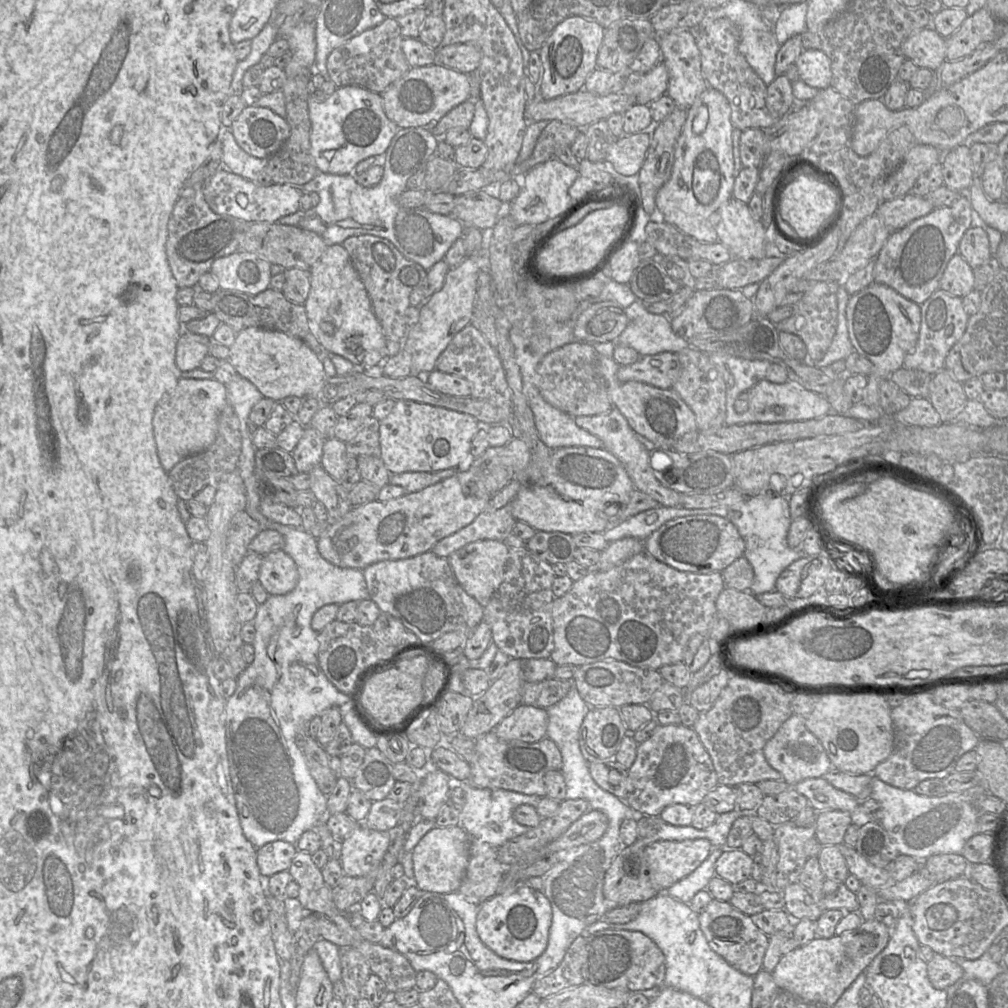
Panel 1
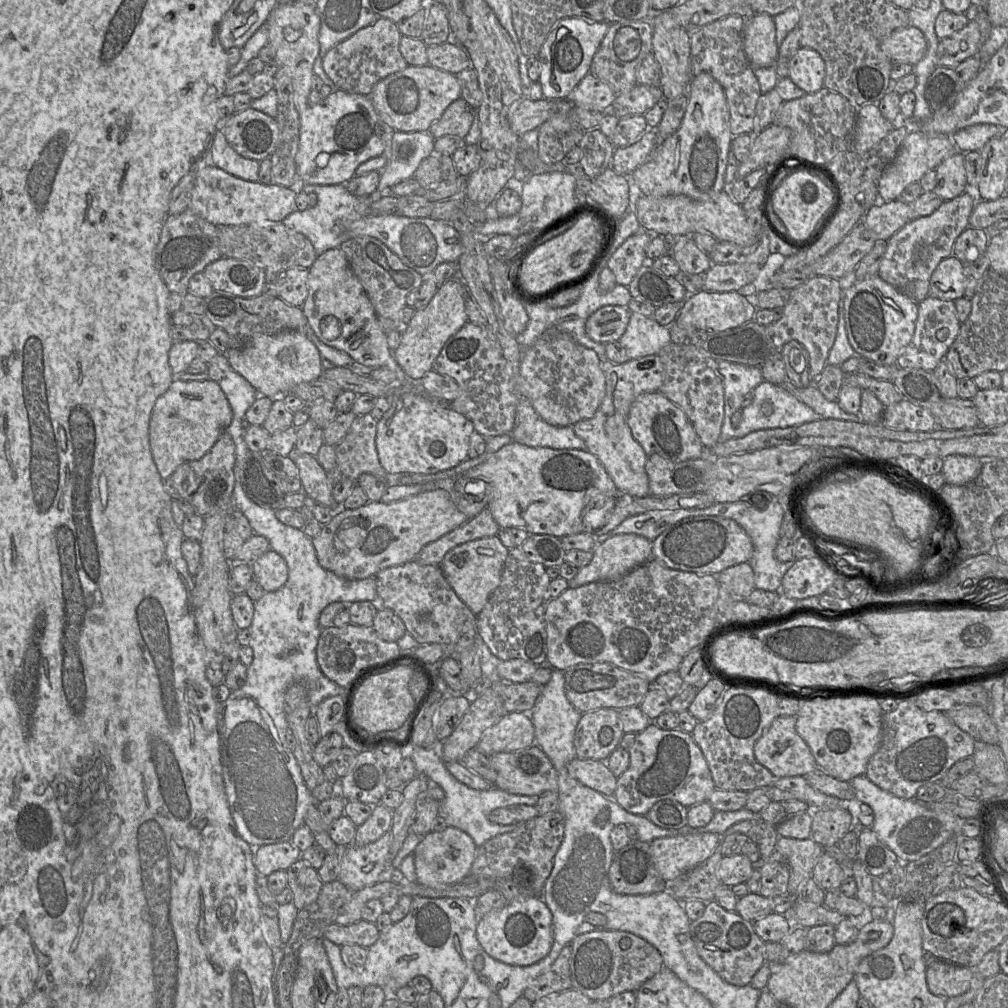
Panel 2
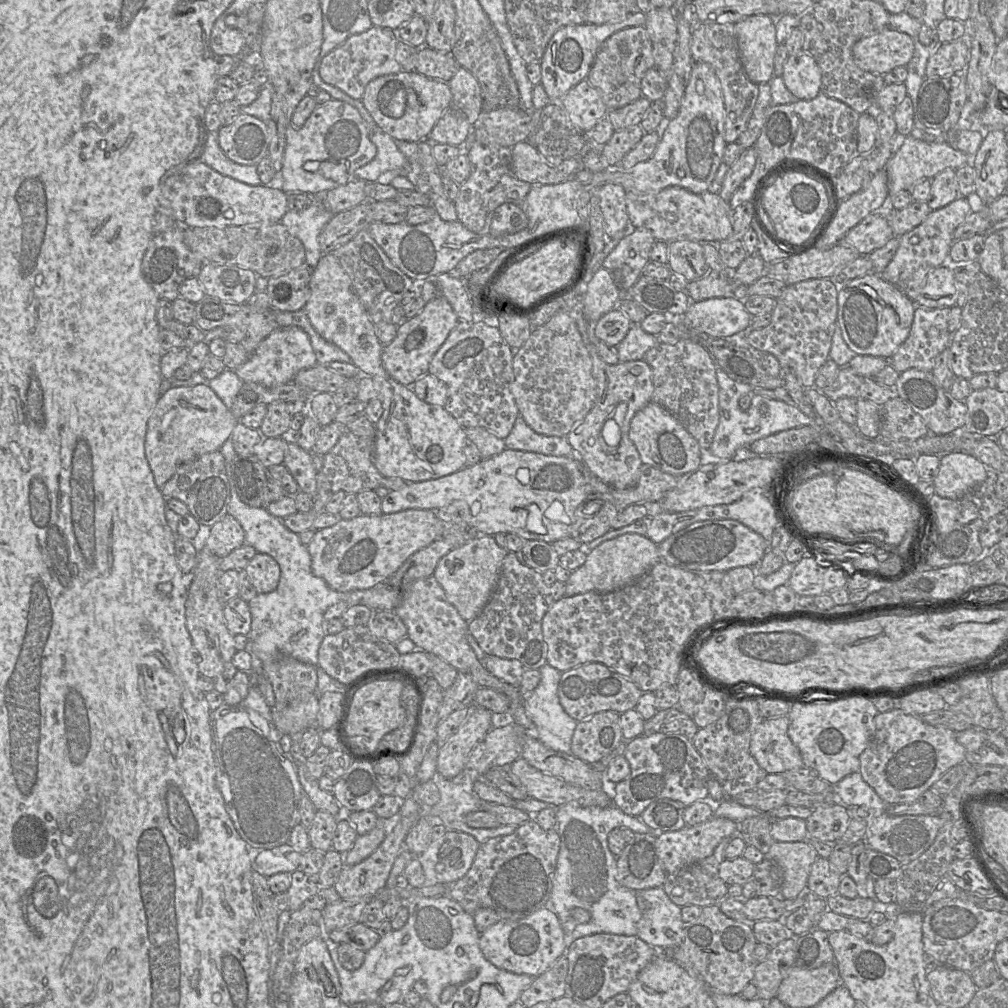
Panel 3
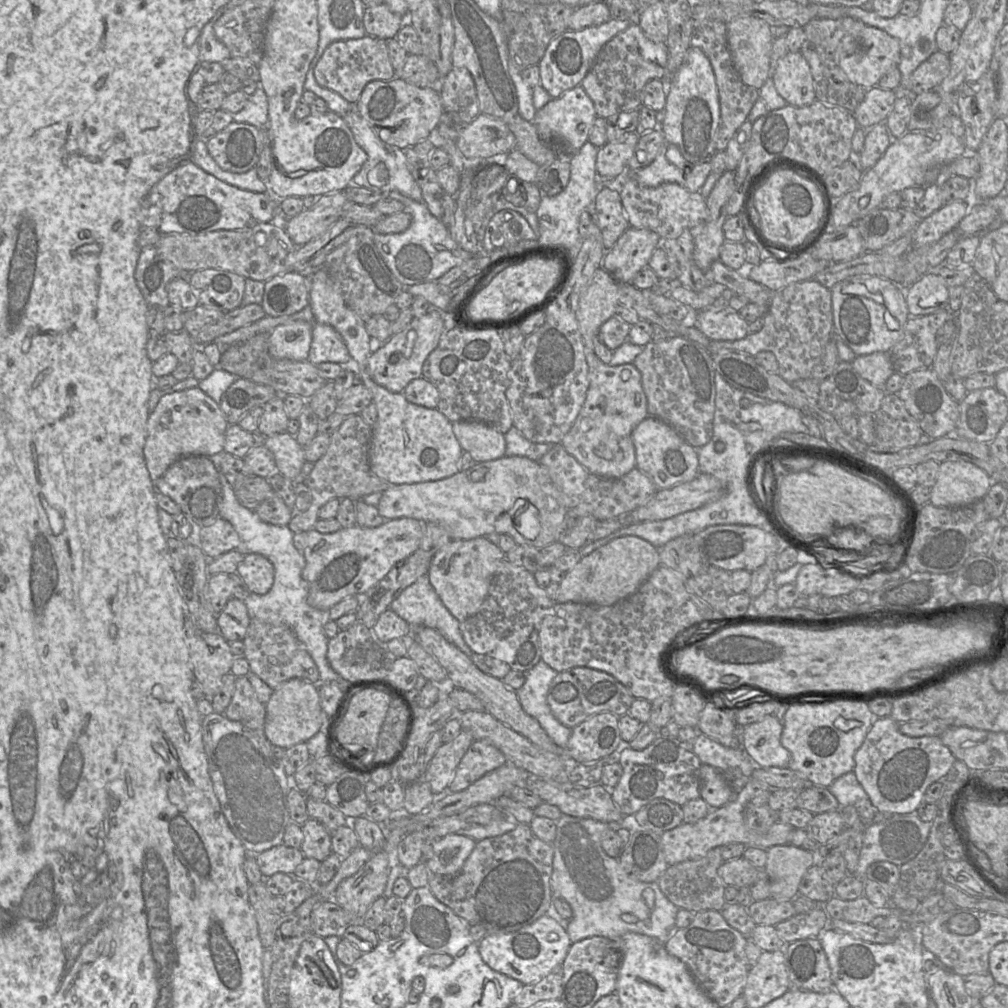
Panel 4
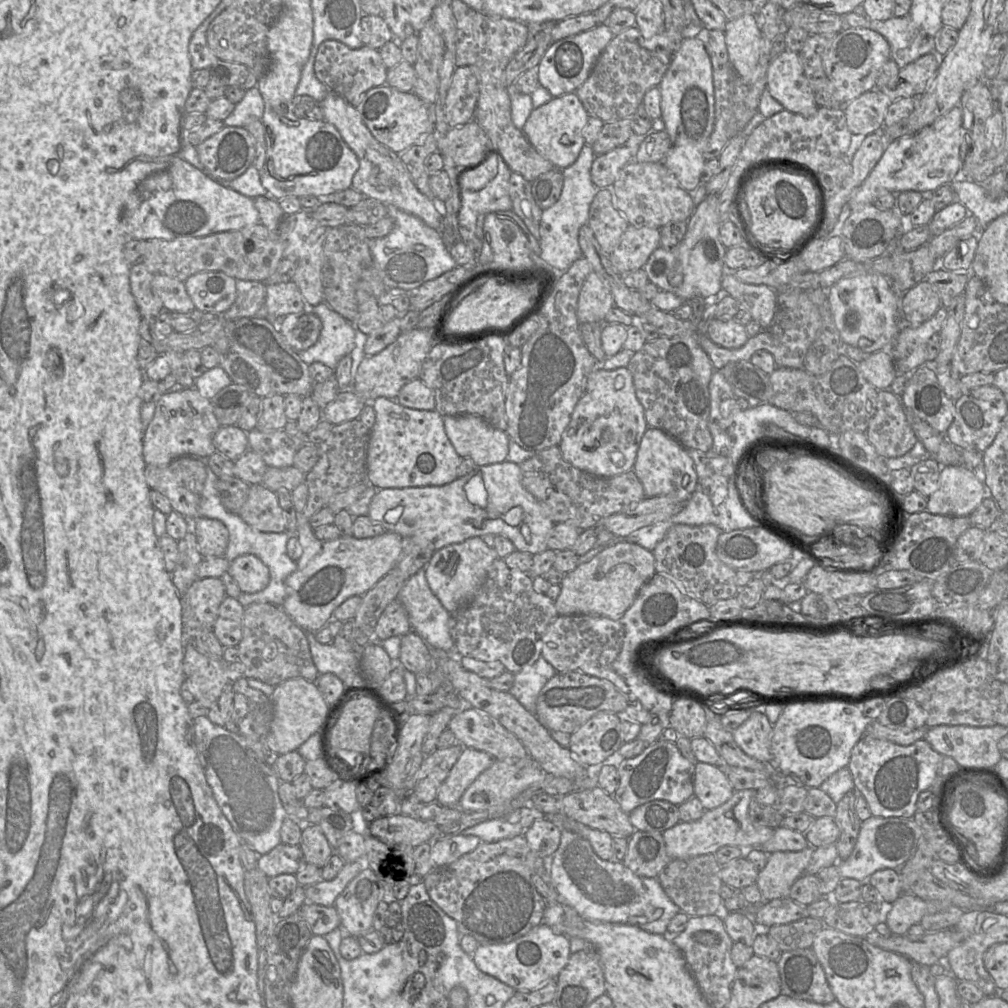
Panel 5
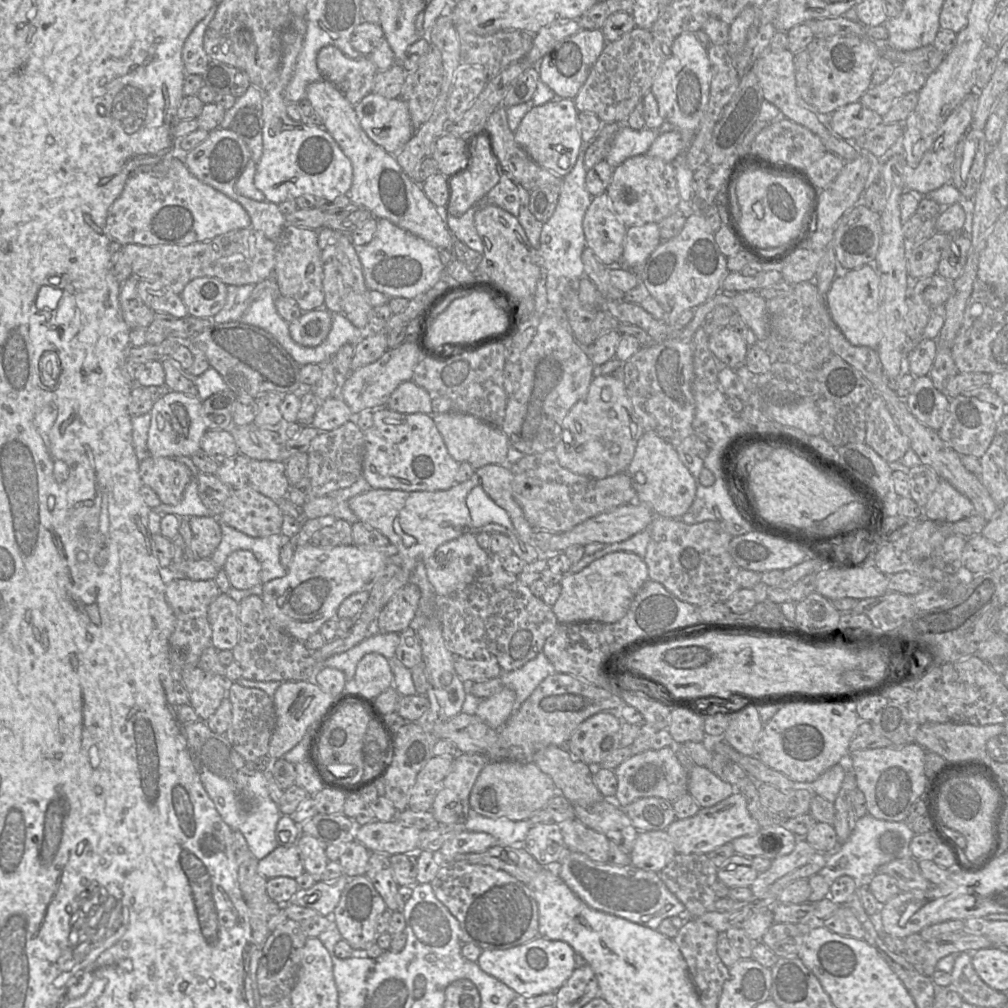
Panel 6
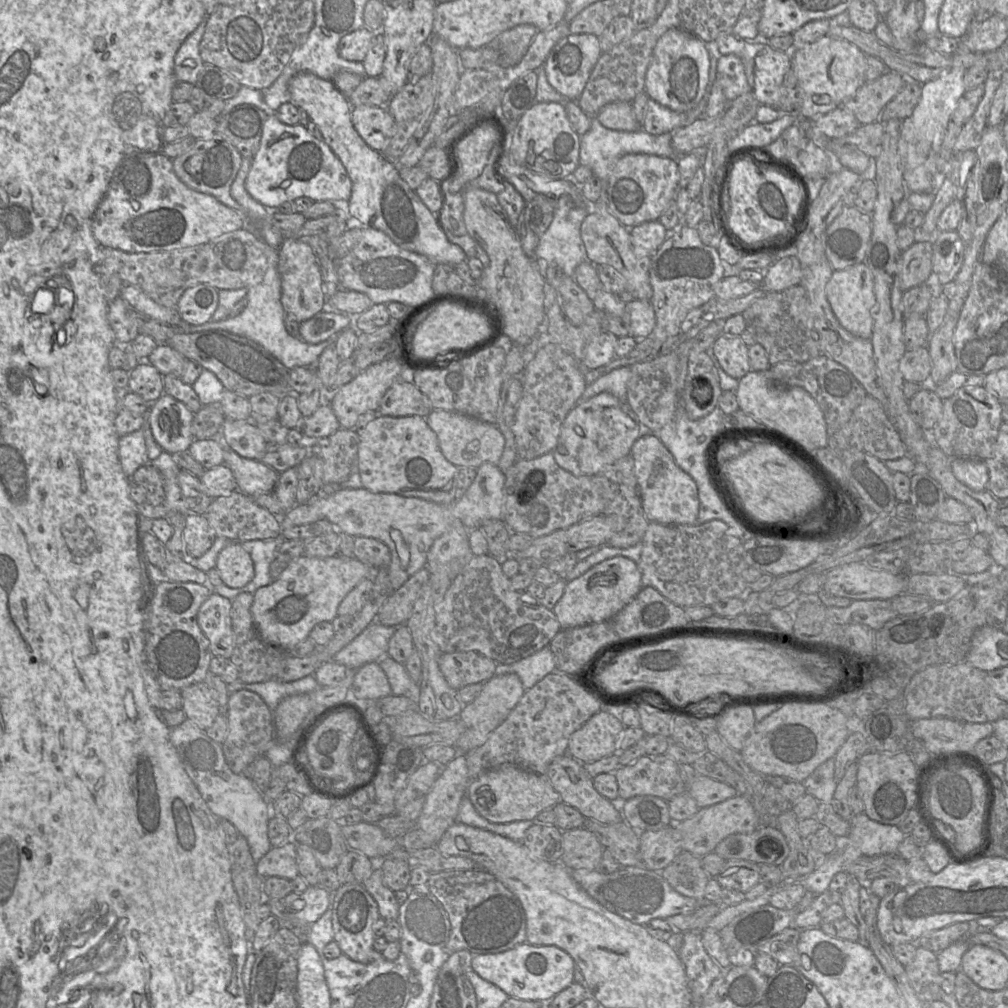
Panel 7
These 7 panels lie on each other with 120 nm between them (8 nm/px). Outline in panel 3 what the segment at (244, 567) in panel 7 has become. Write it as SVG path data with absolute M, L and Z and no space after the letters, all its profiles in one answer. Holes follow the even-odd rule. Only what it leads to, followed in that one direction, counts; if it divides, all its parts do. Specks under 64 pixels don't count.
M257 552L244 568L246 577L258 594L274 591L280 581L280 566L270 555Z

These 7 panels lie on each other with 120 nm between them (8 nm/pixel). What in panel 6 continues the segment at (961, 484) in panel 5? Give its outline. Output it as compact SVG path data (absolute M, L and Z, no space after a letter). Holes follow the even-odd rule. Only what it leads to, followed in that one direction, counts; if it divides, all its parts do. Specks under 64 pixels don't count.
M941 479L923 509L925 518L940 523L954 523L974 513L971 501L949 482Z

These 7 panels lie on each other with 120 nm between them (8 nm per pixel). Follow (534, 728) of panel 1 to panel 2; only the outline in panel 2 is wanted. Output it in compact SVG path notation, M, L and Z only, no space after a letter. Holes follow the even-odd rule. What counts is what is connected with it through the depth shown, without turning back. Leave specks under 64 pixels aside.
M511 712L488 728L477 749L487 756L514 752L535 744L534 726L528 713Z

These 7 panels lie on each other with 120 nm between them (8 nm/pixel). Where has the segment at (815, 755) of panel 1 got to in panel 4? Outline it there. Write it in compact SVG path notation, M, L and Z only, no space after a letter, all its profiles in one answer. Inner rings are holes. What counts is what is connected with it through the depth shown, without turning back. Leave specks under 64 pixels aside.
M774 715L742 728L742 745L756 767L786 768L790 752L781 744L783 724Z

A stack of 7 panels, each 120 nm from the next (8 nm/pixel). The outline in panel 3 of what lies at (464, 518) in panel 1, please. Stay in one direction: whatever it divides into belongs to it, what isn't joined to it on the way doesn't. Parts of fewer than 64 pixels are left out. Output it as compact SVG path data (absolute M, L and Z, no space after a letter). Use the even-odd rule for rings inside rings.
M409 509L391 514L360 514L352 519L340 519L331 527L317 530L307 545L307 549L311 557L313 574L322 578L331 589L346 592L368 589L384 582L402 566L407 558L435 540L442 538L443 535L444 522L432 510Z

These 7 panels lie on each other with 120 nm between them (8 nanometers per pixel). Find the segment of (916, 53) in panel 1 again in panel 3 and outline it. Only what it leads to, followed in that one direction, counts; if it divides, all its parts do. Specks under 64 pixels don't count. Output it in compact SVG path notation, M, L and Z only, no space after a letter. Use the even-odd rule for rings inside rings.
M887 27L857 41L852 55L862 70L883 76L897 67L906 67L914 51L911 36Z

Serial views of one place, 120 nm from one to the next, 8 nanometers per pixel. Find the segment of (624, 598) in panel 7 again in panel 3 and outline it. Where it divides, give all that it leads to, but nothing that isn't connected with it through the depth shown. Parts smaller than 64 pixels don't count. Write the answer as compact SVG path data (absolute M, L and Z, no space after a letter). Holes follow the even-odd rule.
M627 533L607 540L592 550L585 563L571 573L565 582L565 596L620 590L641 578L659 561L658 545L640 534Z

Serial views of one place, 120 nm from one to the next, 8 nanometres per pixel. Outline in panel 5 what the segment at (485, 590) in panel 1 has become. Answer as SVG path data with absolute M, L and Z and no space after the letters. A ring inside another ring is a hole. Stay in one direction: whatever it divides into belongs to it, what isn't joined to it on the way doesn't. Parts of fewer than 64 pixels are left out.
M472 537L444 546L433 553L425 566L428 585L448 612L457 612L474 599L487 578L489 568L497 558L496 550L489 547L481 537Z

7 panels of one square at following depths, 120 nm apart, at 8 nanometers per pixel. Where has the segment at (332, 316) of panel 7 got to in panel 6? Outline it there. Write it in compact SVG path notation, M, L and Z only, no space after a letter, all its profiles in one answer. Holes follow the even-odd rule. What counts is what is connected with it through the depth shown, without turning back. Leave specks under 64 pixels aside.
M318 308L303 312L301 316L289 323L289 333L292 339L299 345L306 347L315 347L322 343L329 334L332 325L332 313L326 308Z

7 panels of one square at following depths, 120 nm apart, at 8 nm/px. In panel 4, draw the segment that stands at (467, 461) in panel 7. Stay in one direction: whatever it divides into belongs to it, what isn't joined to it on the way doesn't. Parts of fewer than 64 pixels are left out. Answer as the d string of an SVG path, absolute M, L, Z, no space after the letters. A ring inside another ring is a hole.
M456 421L452 428L463 451L469 452L476 462L505 456L505 435L489 425L479 421Z

